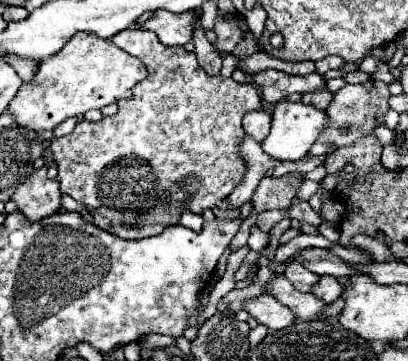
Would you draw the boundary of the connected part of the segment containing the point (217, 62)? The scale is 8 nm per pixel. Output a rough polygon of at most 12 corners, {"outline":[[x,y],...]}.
{"outline":[[196,17],[192,41],[200,67],[218,75],[222,55],[208,43]]}

